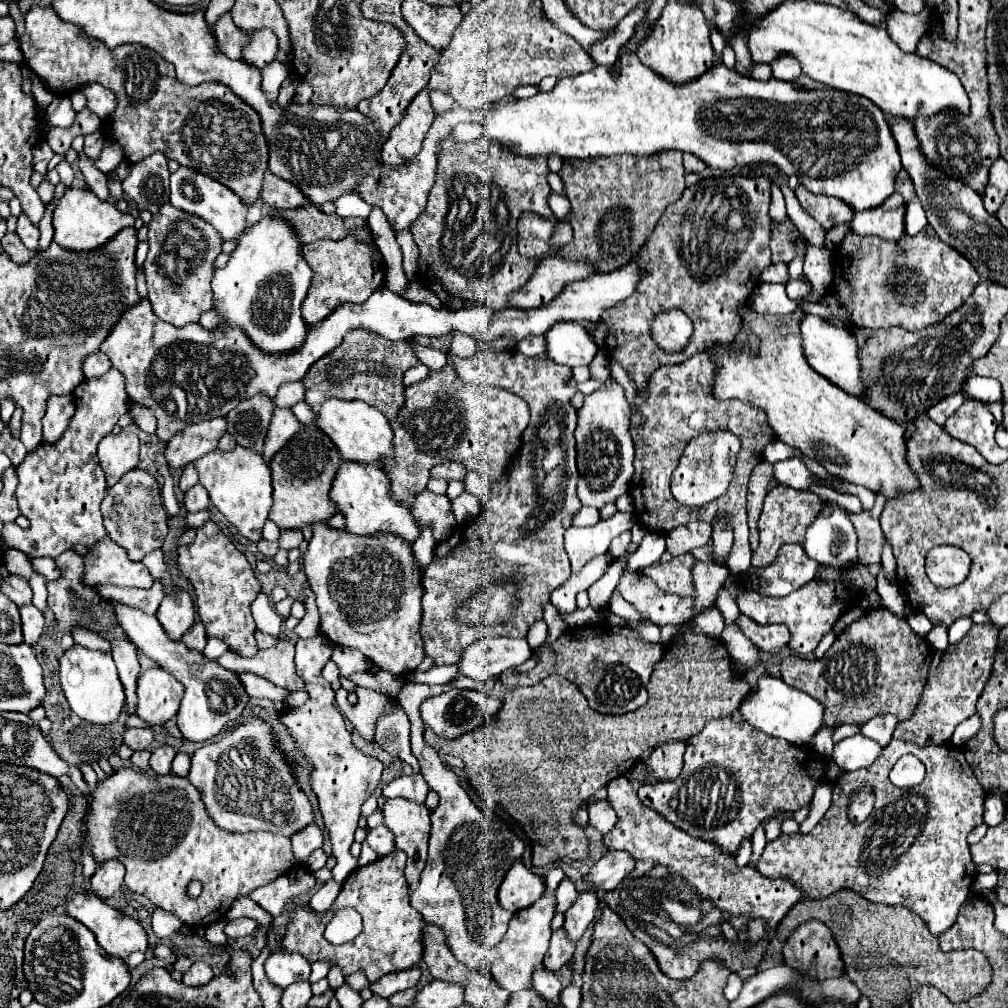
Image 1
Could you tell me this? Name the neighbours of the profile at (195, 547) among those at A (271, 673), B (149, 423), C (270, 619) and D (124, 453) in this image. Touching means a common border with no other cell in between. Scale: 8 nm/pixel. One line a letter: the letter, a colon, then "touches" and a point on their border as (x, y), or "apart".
A: touches (242, 654)
B: apart
C: touches (251, 611)
D: apart

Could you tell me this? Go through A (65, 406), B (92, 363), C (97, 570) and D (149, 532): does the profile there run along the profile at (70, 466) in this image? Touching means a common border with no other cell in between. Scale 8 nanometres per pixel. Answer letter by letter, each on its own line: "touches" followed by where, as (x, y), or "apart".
A: touches (68, 423)
B: touches (99, 375)
C: touches (97, 541)
D: touches (101, 513)

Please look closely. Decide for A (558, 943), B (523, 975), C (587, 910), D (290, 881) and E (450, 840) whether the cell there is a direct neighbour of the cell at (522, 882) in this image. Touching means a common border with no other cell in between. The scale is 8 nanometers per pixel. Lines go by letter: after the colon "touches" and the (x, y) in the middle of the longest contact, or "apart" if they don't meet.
A: apart
B: touches (529, 905)
C: apart
D: apart
E: touches (498, 889)

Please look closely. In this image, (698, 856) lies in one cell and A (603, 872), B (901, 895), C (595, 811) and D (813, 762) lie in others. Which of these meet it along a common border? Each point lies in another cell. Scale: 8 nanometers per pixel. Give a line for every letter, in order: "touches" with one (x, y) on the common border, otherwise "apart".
A: touches (630, 872)
B: touches (781, 878)
C: touches (616, 815)
D: touches (682, 829)

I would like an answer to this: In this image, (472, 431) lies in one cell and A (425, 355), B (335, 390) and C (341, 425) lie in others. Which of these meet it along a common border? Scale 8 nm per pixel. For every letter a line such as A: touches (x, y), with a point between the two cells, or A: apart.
A: touches (440, 368)
B: touches (402, 406)
C: touches (393, 443)

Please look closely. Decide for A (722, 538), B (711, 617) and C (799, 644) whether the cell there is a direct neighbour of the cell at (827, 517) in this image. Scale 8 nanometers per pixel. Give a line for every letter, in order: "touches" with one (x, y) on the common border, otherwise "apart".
A: apart
B: apart
C: touches (827, 564)

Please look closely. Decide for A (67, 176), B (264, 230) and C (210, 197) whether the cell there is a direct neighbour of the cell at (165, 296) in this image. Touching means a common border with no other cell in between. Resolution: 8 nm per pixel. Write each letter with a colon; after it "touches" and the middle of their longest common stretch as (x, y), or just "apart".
A: apart
B: touches (211, 289)
C: touches (198, 217)

